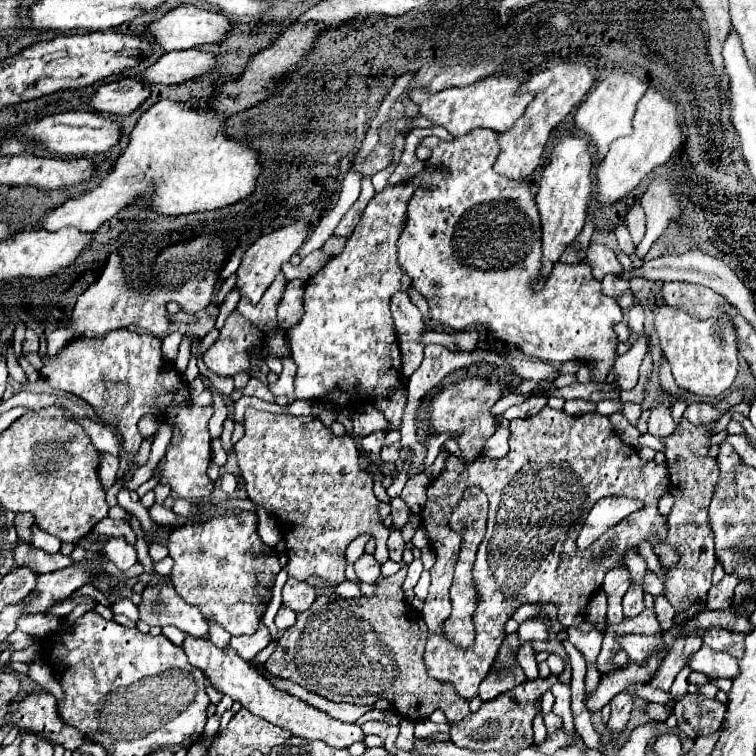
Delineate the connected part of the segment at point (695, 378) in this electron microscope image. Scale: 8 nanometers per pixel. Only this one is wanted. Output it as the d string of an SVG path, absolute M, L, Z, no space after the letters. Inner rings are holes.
M662 305L654 311L654 323L664 357L668 359L674 381L680 389L698 397L718 397L732 387L738 371L738 339L730 319L710 317L697 320L680 309Z

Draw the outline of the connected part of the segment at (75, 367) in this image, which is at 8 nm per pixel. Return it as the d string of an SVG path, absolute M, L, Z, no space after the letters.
M118 329L96 339L76 339L66 345L56 359L44 357L44 367L40 373L56 391L72 393L92 405L100 423L116 429L122 449L128 455L134 455L142 443L138 421L144 415L174 417L172 425L180 429L182 437L176 445L166 449L166 455L162 457L164 465L160 467L158 463L152 475L158 475L160 483L170 485L174 495L180 499L208 501L214 489L214 483L206 475L212 459L208 419L212 417L214 409L212 405L200 409L190 407L190 387L174 367L166 367L160 343L160 339L148 333L140 335L128 329Z

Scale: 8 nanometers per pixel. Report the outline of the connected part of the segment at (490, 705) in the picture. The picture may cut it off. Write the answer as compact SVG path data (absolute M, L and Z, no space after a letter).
M550 675L548 679L538 677L536 681L526 681L514 687L512 691L484 703L476 713L470 713L464 721L450 725L452 743L464 749L474 749L474 751L496 751L498 749L502 753L516 753L522 747L530 747L534 743L532 722L537 713L534 703L554 683L558 683L556 675Z

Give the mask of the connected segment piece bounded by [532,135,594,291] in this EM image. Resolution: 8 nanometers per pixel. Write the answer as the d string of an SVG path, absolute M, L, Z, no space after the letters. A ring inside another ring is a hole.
M566 135L560 139L556 149L552 151L550 163L542 173L542 183L536 193L536 205L540 211L542 223L542 267L538 279L532 285L532 291L540 291L542 283L548 279L554 263L558 263L564 249L572 243L572 239L582 231L586 219L586 207L592 197L592 151L590 145L580 139ZM568 155L568 161L566 161Z

